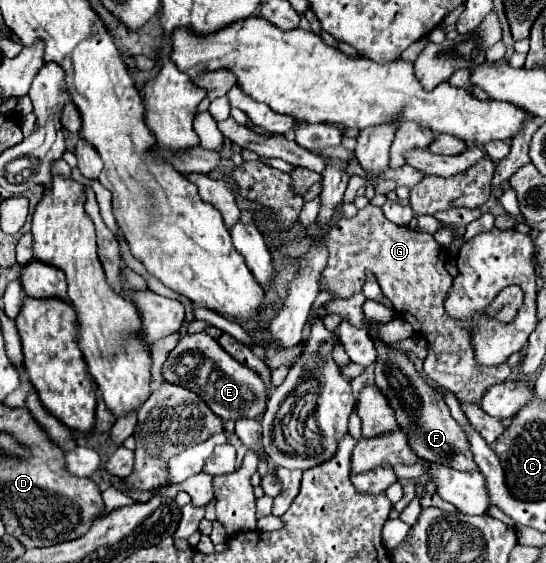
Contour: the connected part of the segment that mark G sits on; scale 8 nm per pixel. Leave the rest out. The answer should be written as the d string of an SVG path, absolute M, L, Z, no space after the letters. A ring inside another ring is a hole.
M366 205L353 218L332 221L324 231L324 243L330 257L328 267L322 271L322 291L332 291L336 297L350 297L362 291L366 269L376 273L378 285L394 303L396 315L408 321L416 333L422 333L420 337L428 339L430 351L424 361L424 375L434 381L432 385L452 391L462 403L480 403L480 397L488 387L506 381L510 367L478 365L474 361L466 325L458 325L458 321L446 313L444 301L452 285L452 277L446 271L448 255L430 233L394 225L386 219L380 207Z

